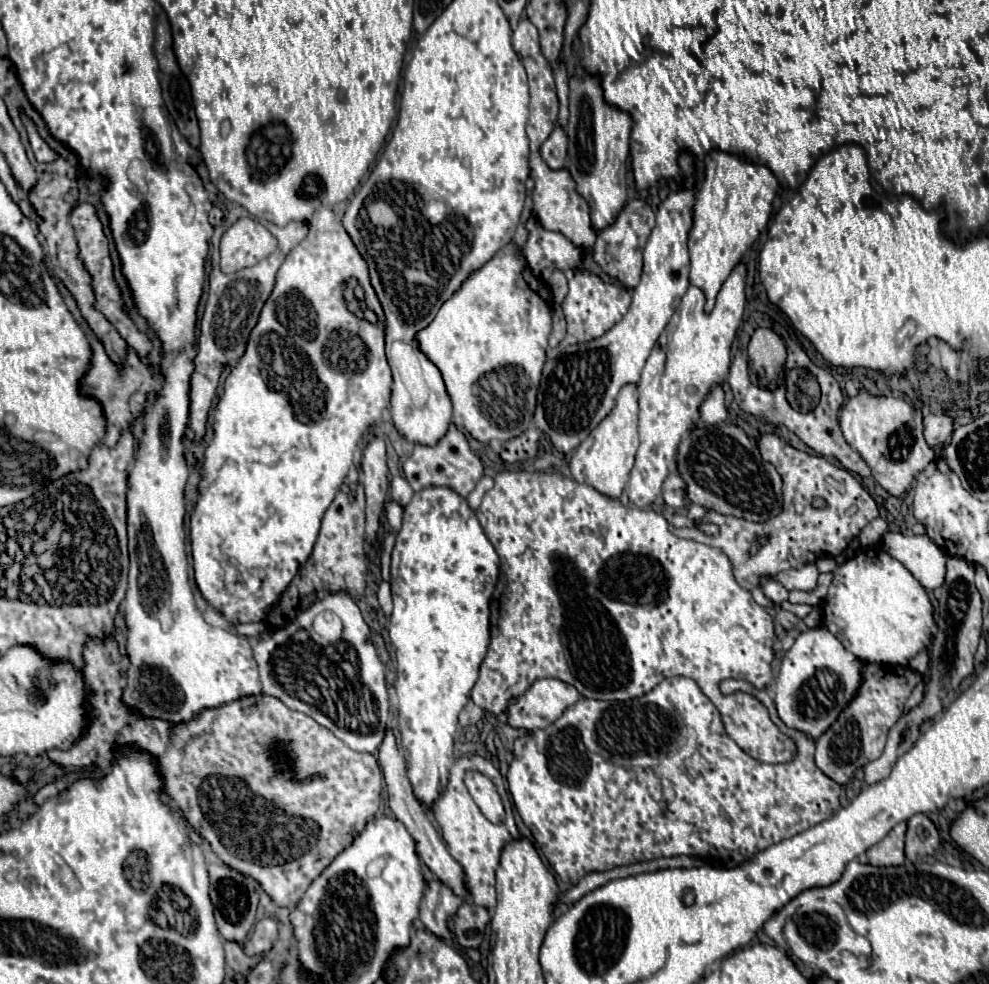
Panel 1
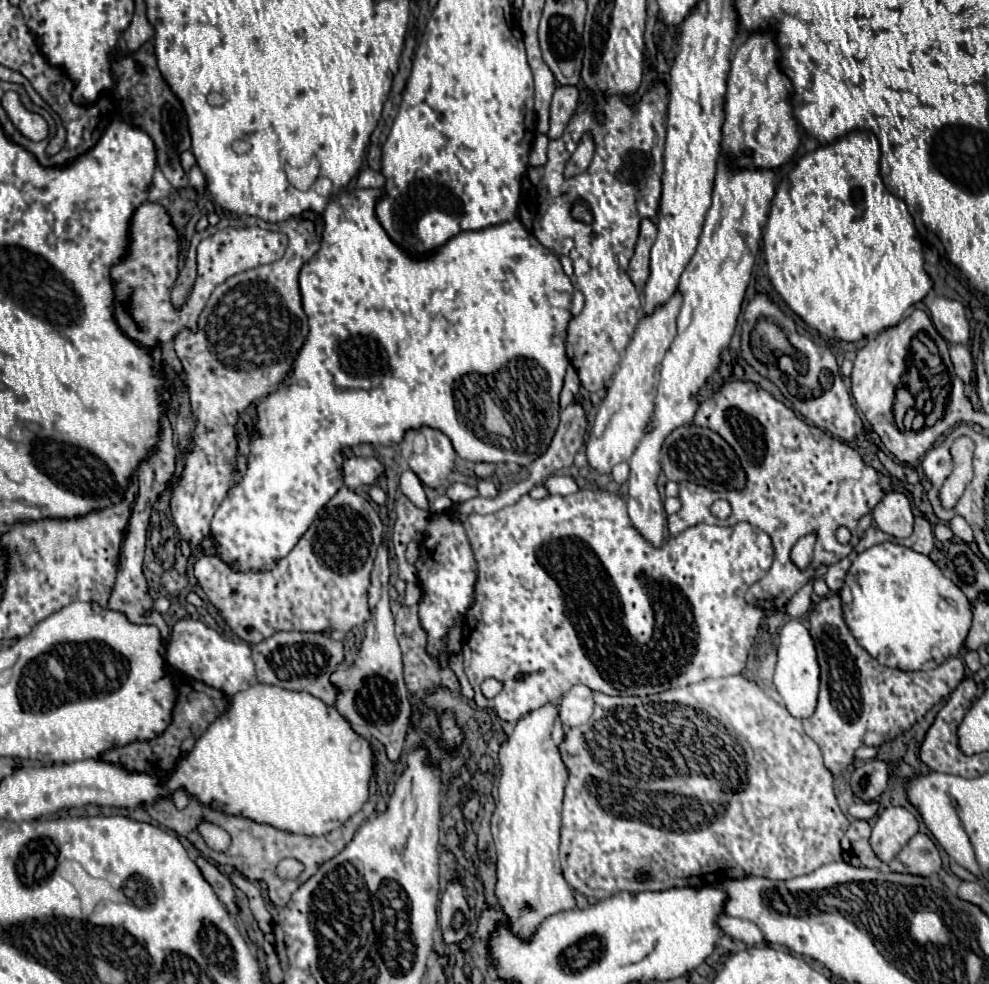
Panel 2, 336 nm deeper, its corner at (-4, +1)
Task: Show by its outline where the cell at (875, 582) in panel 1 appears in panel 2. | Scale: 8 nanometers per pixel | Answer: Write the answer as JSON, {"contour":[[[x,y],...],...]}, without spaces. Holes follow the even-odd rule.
{"contour":[[[881,543],[859,553],[847,571],[839,597],[843,603],[843,619],[857,643],[881,665],[899,667],[903,671],[927,671],[933,669],[933,661],[941,665],[949,657],[959,655],[971,625],[971,605],[961,589],[957,589],[927,555],[895,543]]]}

